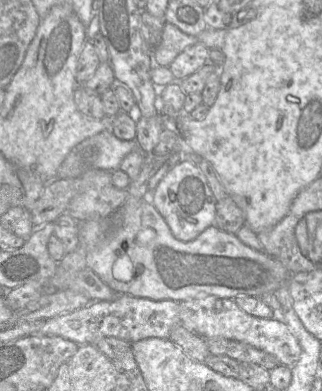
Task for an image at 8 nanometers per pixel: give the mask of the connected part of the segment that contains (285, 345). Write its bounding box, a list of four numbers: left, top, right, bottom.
[179,296,301,366]

